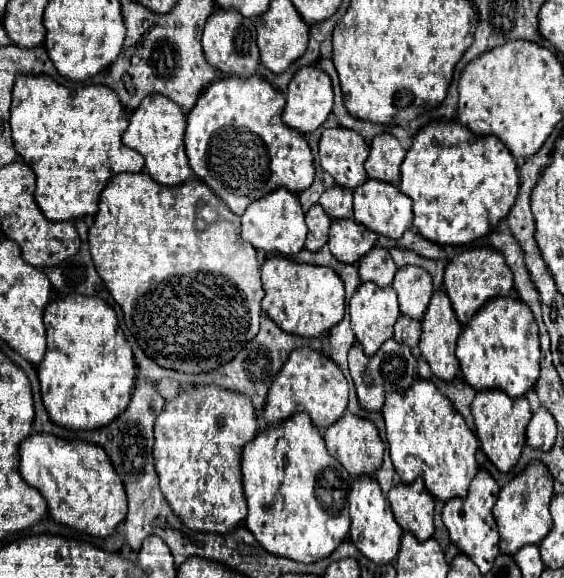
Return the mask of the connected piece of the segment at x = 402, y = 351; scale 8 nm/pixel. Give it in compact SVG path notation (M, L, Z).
M388 339L378 349L378 353L372 355L372 357L364 355L362 345L356 341L352 345L352 349L348 351L348 371L350 371L350 377L354 381L360 407L366 409L366 411L382 411L386 393L406 391L406 387L412 385L414 371L416 371L416 359L414 359L410 347L406 347L406 345L402 345L402 343L394 341L394 339Z

